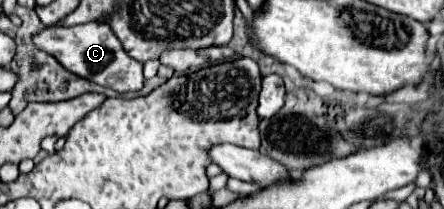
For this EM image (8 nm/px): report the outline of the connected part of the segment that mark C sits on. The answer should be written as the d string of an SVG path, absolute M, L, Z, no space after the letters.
M84 23L84 25L74 25L74 27L54 27L54 29L44 29L34 37L34 43L56 57L62 67L78 77L84 77L96 85L110 87L118 93L128 93L128 91L140 91L144 85L144 75L142 75L142 63L134 61L120 41L114 37L112 29L106 23Z

